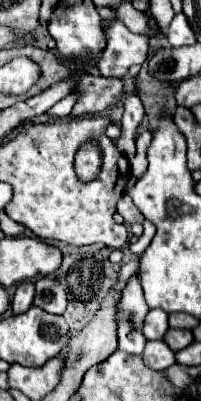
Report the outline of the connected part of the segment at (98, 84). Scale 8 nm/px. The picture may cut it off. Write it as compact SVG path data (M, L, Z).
M89 73L89 75L79 77L79 85L75 87L75 91L79 91L81 95L71 115L73 117L85 115L85 113L95 115L115 105L121 99L123 85L121 85L121 79L115 79L115 77L105 79L97 73Z

